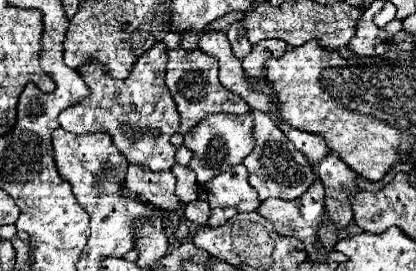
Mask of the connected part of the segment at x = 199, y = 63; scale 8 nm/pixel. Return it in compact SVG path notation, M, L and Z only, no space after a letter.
M183 48L169 50L165 84L181 114L181 128L179 128L181 134L187 134L189 128L195 128L199 120L219 114L219 112L227 112L227 114L247 114L249 112L249 106L241 96L223 88L223 84L217 78L217 70L219 66L217 66L215 56L207 56L201 50L183 50Z

